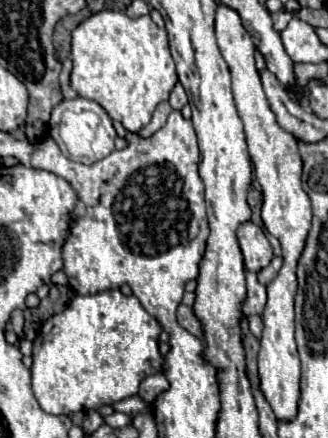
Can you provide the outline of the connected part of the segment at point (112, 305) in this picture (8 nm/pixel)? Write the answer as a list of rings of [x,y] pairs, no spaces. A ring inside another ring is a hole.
[[[120,289],[100,291],[96,295],[76,295],[62,313],[52,315],[42,323],[40,333],[34,339],[31,385],[40,407],[52,415],[72,415],[78,411],[100,409],[102,405],[114,405],[136,395],[146,375],[166,371],[166,361],[158,347],[160,333],[162,325],[146,313],[134,295],[126,297]]]

